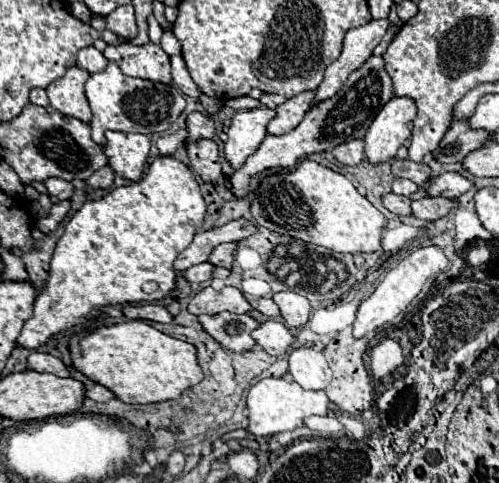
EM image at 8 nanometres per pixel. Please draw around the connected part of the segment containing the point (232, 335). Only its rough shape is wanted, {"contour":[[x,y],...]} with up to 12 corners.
{"contour":[[247,314],[199,316],[205,332],[233,352],[251,350],[259,322]]}

